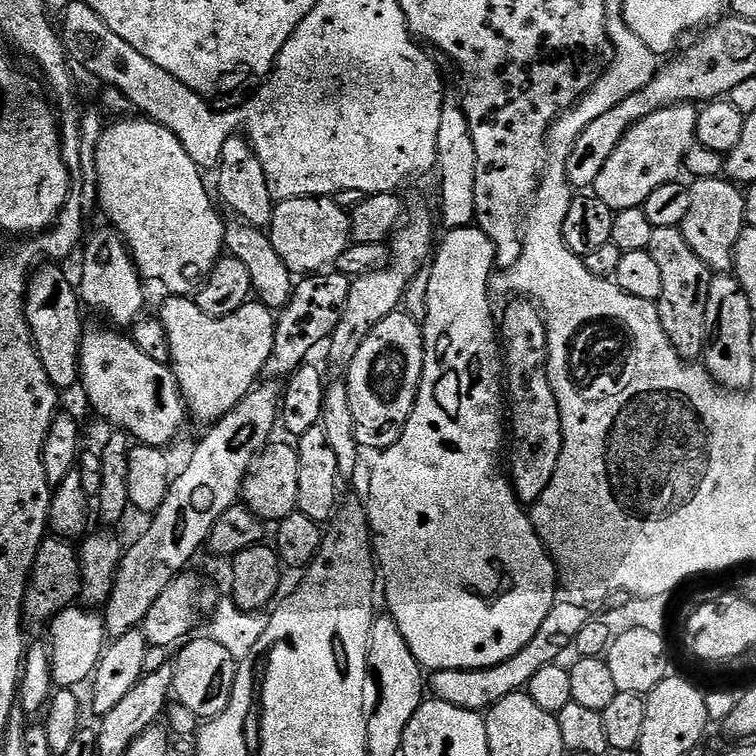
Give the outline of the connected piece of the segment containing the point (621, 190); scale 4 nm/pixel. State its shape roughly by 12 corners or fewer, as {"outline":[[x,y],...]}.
{"outline":[[669,104],[628,129],[594,195],[643,208],[681,175],[699,111]]}

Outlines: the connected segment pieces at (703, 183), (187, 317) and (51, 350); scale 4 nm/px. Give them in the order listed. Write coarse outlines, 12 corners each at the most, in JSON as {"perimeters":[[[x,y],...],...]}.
{"perimeters":[[[693,179],[686,242],[731,273],[746,227],[741,185]],[[169,295],[158,312],[189,413],[221,420],[258,384],[230,367],[237,317]],[[61,265],[27,281],[25,318],[57,390],[77,387],[86,331]]]}

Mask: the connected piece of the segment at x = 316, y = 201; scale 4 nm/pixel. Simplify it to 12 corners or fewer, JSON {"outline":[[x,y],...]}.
{"outline":[[331,196],[281,200],[267,229],[297,277],[331,269],[352,244]]}

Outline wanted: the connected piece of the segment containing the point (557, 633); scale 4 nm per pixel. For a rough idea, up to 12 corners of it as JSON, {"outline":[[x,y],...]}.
{"outline":[[557,601],[537,634],[498,666],[429,675],[429,693],[485,711],[557,663],[589,608]]}

